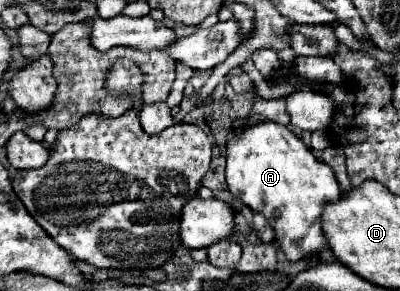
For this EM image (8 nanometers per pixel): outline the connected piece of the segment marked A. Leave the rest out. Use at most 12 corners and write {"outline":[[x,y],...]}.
{"outline":[[286,126],[228,136],[228,190],[290,262],[326,246],[332,168]]}

